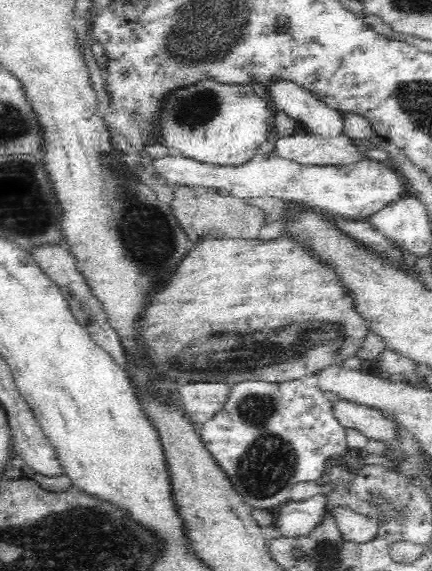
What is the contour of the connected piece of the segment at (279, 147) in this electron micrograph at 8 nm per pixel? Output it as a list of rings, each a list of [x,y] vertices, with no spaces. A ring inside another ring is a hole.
[[[298,130],[293,135],[281,137],[275,144],[276,153],[283,158],[317,166],[351,163],[365,158],[358,151],[358,144],[344,134],[324,139]]]

